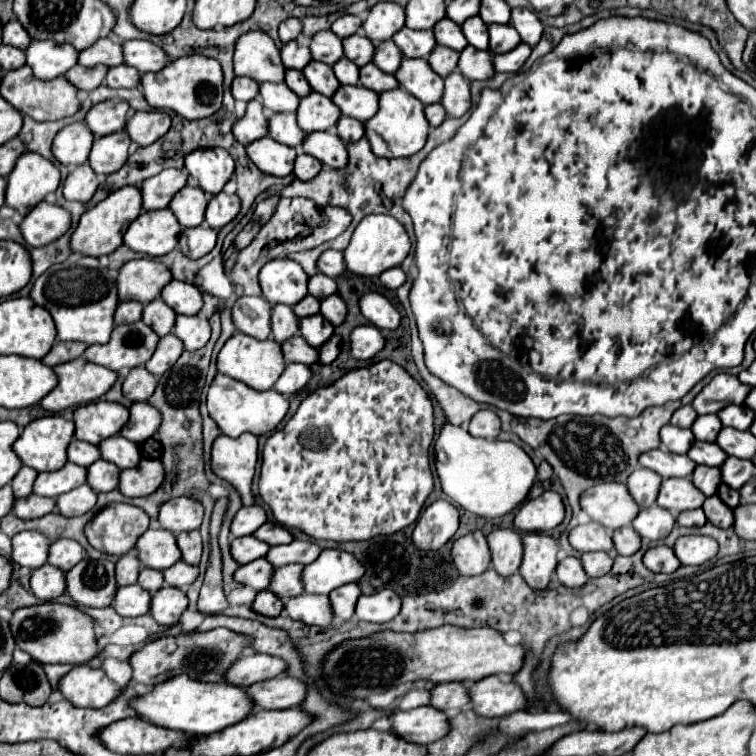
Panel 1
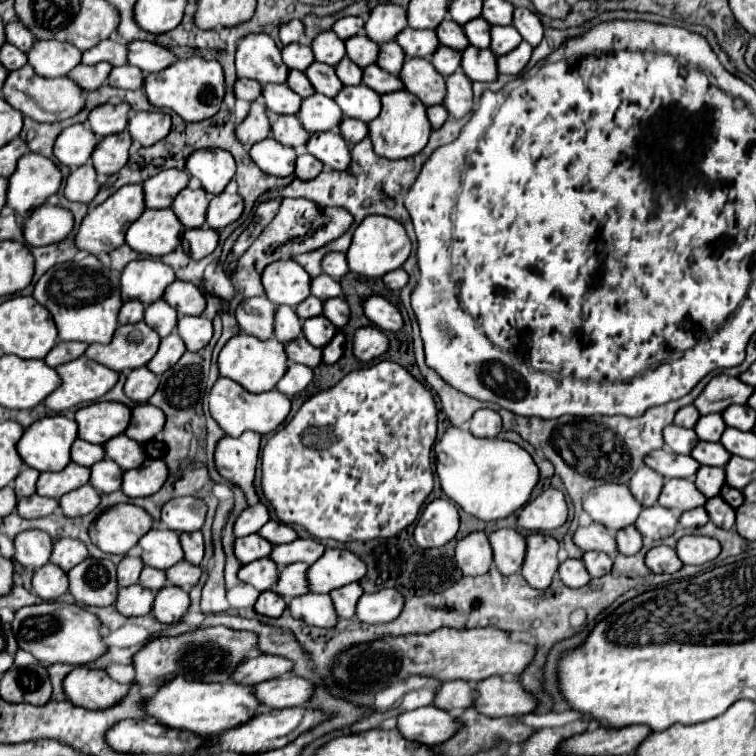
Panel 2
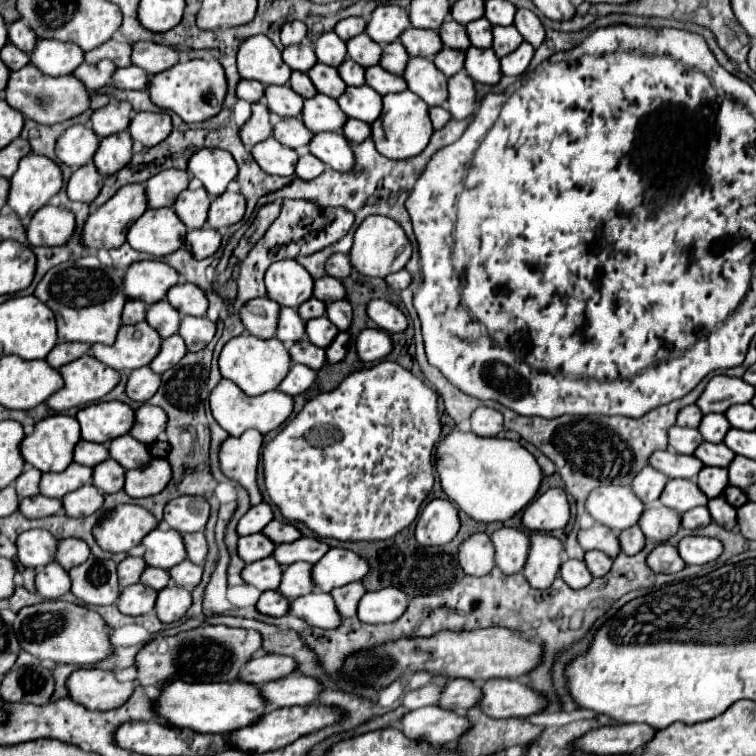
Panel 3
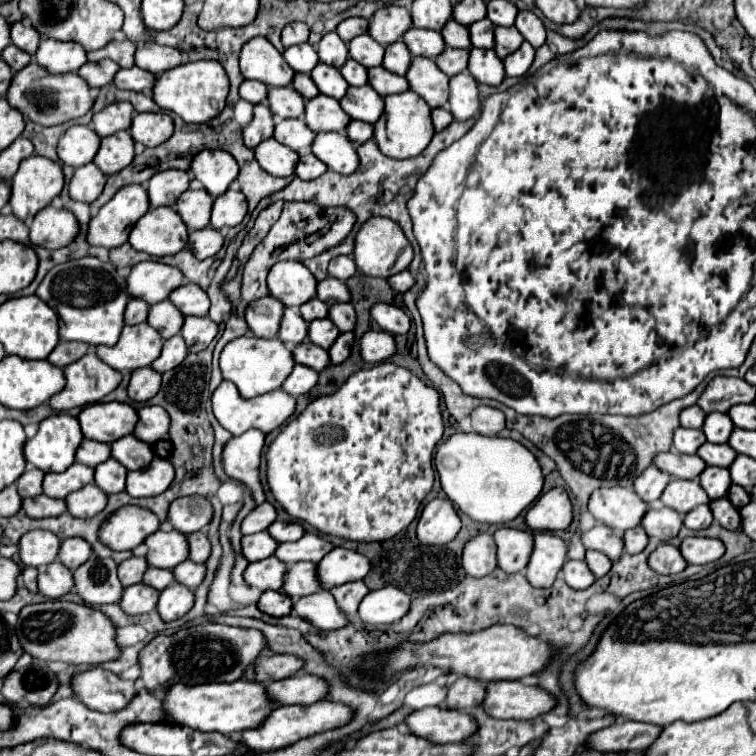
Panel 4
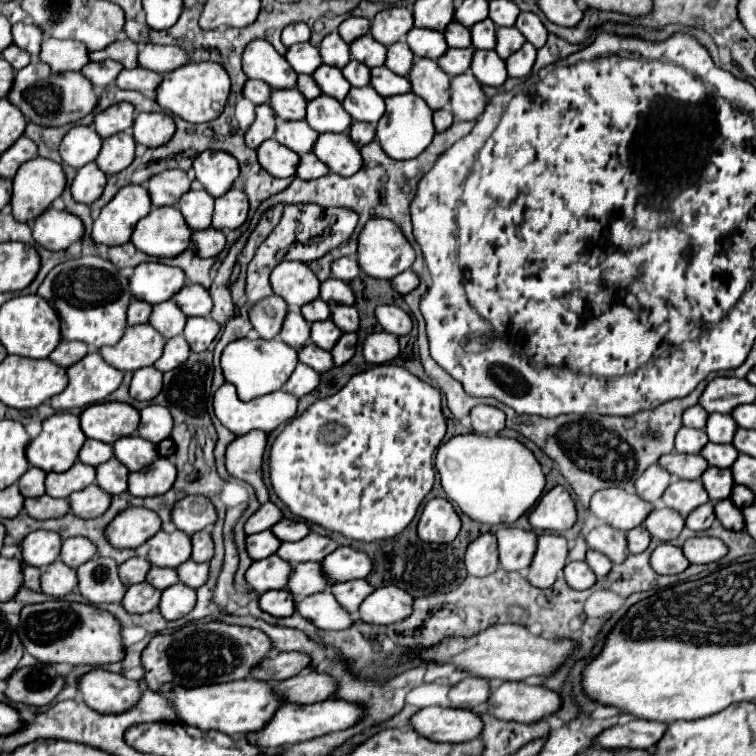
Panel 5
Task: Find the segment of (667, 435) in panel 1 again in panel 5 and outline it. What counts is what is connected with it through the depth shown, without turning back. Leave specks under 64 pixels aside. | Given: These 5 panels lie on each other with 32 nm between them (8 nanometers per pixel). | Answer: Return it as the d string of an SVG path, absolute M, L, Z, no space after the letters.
M680 428L676 434L676 452L682 454L700 454L700 450L706 446L708 436L704 430L694 428Z

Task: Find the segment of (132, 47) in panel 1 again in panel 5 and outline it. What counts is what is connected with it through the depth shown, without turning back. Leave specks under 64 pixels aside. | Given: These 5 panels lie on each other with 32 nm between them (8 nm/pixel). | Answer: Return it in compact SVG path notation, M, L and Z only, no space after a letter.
M140 44L138 62L142 68L154 72L172 72L190 62L190 56L180 46L154 46L154 44Z

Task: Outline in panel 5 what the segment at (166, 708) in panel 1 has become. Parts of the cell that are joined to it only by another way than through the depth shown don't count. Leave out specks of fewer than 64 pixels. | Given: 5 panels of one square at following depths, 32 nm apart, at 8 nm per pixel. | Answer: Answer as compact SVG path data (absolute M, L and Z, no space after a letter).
M234 680L234 682L224 682L224 684L208 684L208 686L198 686L198 688L174 688L174 710L178 714L178 720L192 724L202 730L218 730L230 736L238 734L250 734L250 732L260 732L274 716L274 710L278 710L284 704L284 698L272 690L272 686L264 680Z

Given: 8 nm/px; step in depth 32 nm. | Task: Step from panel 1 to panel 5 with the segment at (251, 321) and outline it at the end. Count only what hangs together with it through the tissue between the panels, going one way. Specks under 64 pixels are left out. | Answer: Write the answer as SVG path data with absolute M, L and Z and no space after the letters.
M268 296L266 300L254 304L254 308L250 310L250 320L260 338L272 340L280 334L286 312L288 304L282 300L282 296Z

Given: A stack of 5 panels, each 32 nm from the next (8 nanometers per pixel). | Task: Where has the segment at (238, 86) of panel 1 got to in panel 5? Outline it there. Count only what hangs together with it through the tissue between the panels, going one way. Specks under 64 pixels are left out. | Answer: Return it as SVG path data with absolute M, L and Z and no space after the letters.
M248 80L242 94L248 100L252 100L254 104L266 104L270 100L270 92L272 92L272 88L266 82L262 82L262 80Z

